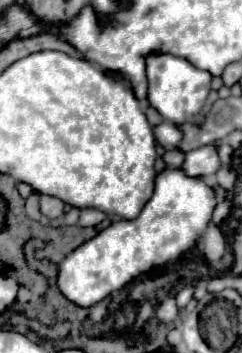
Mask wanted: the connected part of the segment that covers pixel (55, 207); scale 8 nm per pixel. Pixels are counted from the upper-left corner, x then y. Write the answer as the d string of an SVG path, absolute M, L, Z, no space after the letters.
M42 194L40 196L40 210L48 218L60 218L64 214L64 202L60 202L60 198L52 198L52 196Z

